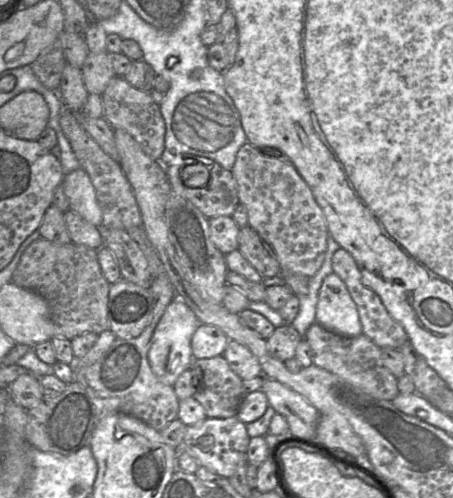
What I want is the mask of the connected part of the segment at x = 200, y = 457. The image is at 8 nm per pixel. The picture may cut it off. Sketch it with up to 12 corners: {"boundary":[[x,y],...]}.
{"boundary":[[236,416],[186,426],[181,444],[199,466],[229,478],[250,437]]}

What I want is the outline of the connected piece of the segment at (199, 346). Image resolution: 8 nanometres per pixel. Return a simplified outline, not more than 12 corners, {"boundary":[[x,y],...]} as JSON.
{"boundary":[[199,323],[191,339],[194,359],[223,356],[229,340]]}

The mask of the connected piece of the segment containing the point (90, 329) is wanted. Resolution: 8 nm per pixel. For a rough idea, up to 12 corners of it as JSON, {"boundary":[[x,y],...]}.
{"boundary":[[39,237],[11,282],[46,299],[54,337],[109,330],[97,250]]}

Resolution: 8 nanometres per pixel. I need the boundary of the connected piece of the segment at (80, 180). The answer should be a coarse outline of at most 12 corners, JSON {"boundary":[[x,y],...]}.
{"boundary":[[67,173],[62,185],[70,209],[102,226],[102,211],[88,173]]}

